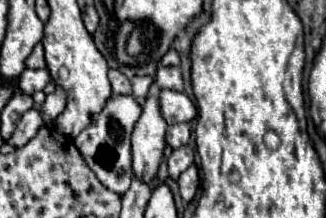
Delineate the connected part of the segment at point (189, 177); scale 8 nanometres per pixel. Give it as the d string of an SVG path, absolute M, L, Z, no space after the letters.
M193 164L193 166L189 166L189 168L181 174L181 178L179 178L181 198L183 198L185 202L193 200L193 196L197 194L197 188L199 188L199 170L197 170L197 166Z

